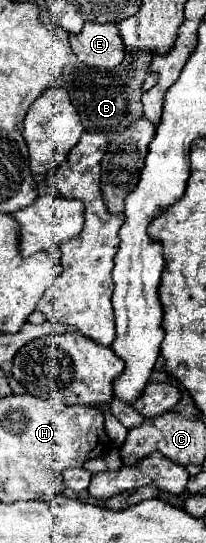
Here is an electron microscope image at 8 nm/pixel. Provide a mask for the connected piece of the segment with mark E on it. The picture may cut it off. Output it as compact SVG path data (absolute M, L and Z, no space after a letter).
M84 23L78 35L70 35L76 57L90 67L116 67L124 59L124 43L116 23Z

